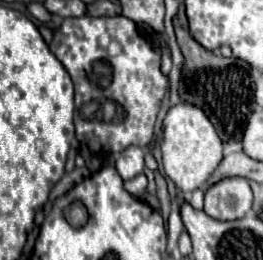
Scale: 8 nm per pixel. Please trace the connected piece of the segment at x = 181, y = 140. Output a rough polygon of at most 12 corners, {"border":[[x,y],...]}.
{"border":[[189,101],[163,121],[165,175],[199,189],[223,159],[207,115]]}

